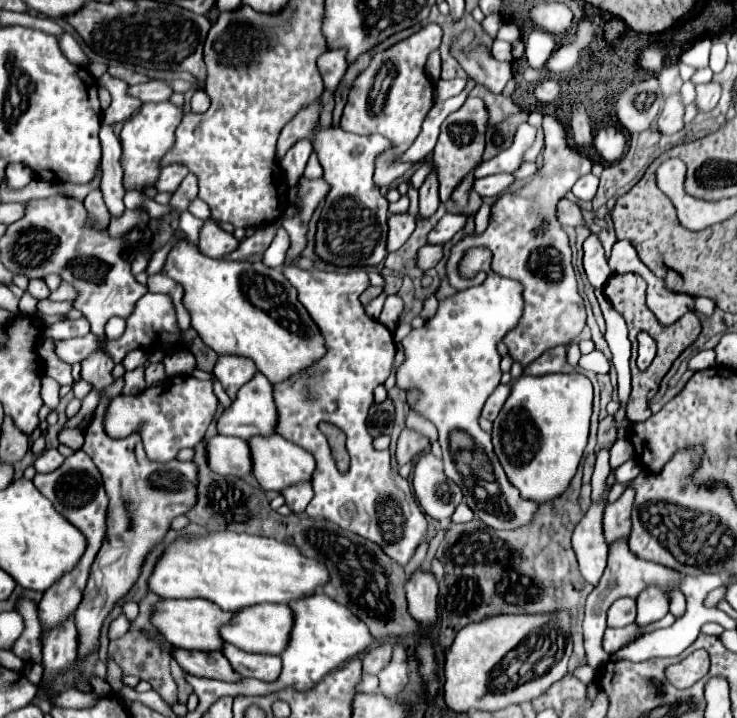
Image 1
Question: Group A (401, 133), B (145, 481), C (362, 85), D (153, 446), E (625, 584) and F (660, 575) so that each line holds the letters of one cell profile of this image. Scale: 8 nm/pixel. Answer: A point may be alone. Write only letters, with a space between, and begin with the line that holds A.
A C
B
D
E F

